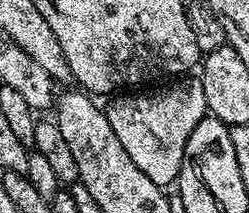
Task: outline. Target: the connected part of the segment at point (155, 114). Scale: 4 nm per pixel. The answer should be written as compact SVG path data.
M190 79L179 80L174 83L179 83L179 85L174 85L171 89L158 89L155 93L138 91L135 92L138 93L135 97L115 96L111 100L115 101L110 106L107 104L104 109L108 123L112 123L112 131L116 131L116 139L120 139L120 147L124 147L124 151L128 151L128 159L132 159L132 163L136 163L136 167L140 167L140 171L144 171L144 175L148 175L148 179L152 179L152 183L163 187L173 186L177 182L178 172L184 159L184 147L188 143L188 135L192 135L192 131L196 131L196 123L200 123L200 119L207 116L208 113L201 80L186 80Z

